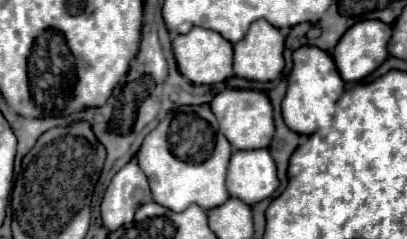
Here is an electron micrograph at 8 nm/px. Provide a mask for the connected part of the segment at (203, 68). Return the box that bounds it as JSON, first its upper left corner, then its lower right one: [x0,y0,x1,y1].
[173,27,233,85]

